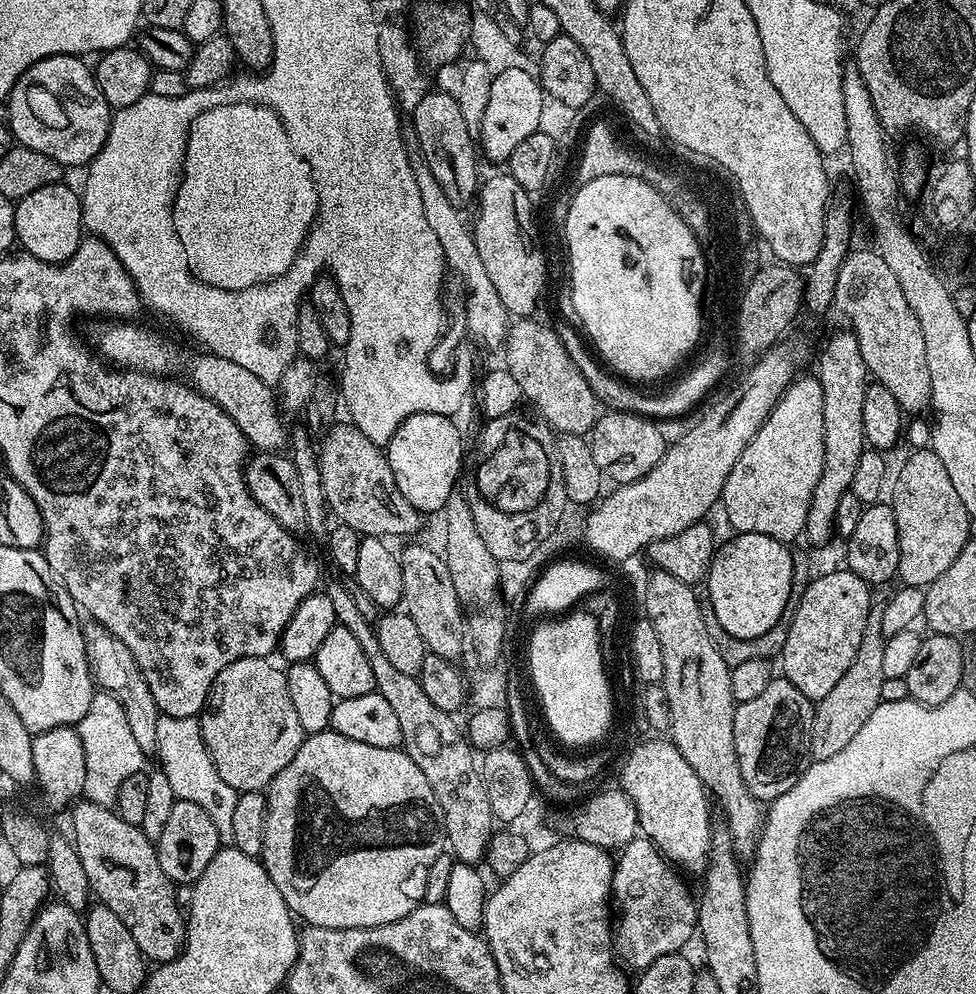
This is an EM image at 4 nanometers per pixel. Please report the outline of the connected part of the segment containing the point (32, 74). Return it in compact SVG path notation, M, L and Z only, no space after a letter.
M54 55L43 59L42 62L32 64L15 84L6 104L8 107L6 120L13 139L21 147L46 154L66 168L90 164L105 144L111 124L112 109L103 97L93 71L84 63L86 62L81 57Z

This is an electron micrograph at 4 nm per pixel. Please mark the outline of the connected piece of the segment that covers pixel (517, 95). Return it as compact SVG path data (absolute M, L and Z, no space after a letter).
M508 69L495 73L490 86L490 102L482 118L478 148L492 160L506 162L514 149L530 134L541 131L540 119L544 116L546 93L539 79L529 69Z

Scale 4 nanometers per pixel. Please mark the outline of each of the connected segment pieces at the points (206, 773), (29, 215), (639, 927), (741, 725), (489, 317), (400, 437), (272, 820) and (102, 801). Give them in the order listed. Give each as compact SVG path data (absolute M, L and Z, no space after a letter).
M160 714L158 716L158 761L159 767L166 774L176 799L194 802L206 810L210 822L214 822L214 830L218 830L221 845L234 845L234 806L237 793L214 770L214 762L204 745L200 721L195 716L174 718Z
M61 182L42 186L42 190L34 190L34 194L26 194L15 201L14 226L19 247L47 264L61 264L70 259L78 250L85 231L84 212L80 209L81 193L66 185Z
M637 838L619 849L612 869L614 948L629 969L643 970L662 954L680 952L697 935L698 900L683 878L650 839Z
M773 678L762 694L736 705L734 750L738 754L742 778L757 800L777 800L802 778L812 754L810 726L815 713L813 701L808 700L798 686L783 678Z
M408 130L404 132L405 148L409 152L410 166L413 167L415 181L418 182L419 193L422 196L423 213L426 216L427 225L434 230L435 237L441 243L444 251L444 262L452 260L464 276L468 276L468 288L472 288L472 304L468 304L468 320L472 320L473 341L478 342L484 348L503 349L504 341L508 338L510 317L502 306L502 298L498 298L498 290L494 290L490 278L486 275L486 265L482 263L482 257L478 255L478 246L472 237L472 229L469 221L464 221L464 212L446 198L446 194L439 184L438 178L430 170L425 162L424 155L420 153L420 143L416 133Z
M419 412L406 418L388 439L386 455L390 470L394 470L394 482L398 482L398 490L402 490L406 502L425 514L439 513L461 479L466 448L464 452L464 440L456 429L456 422L450 416Z
M331 730L305 735L302 746L298 746L298 754L290 758L290 766L286 766L286 770L276 775L268 785L266 799L268 813L264 827L263 866L270 874L270 882L278 886L278 894L282 894L293 917L301 921L304 919L303 923L313 928L373 928L398 922L398 918L406 918L406 914L413 912L424 899L428 868L434 866L434 858L446 852L442 806L438 806L438 798L434 798L434 790L430 790L422 770L400 748L366 746L366 742L354 742L354 738L346 738Z
M100 690L93 693L89 712L76 725L86 755L83 797L104 807L115 805L118 789L131 774L143 771L146 757L137 745L125 710L115 696Z

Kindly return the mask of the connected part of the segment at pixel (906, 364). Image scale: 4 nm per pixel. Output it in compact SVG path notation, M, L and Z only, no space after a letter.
M871 247L852 250L838 270L835 307L844 311L851 331L856 333L862 358L871 379L886 386L898 402L901 413L920 414L929 407L932 398L930 366L926 366L926 342L922 339L922 326L914 318L914 310L906 302L898 278L890 266Z

